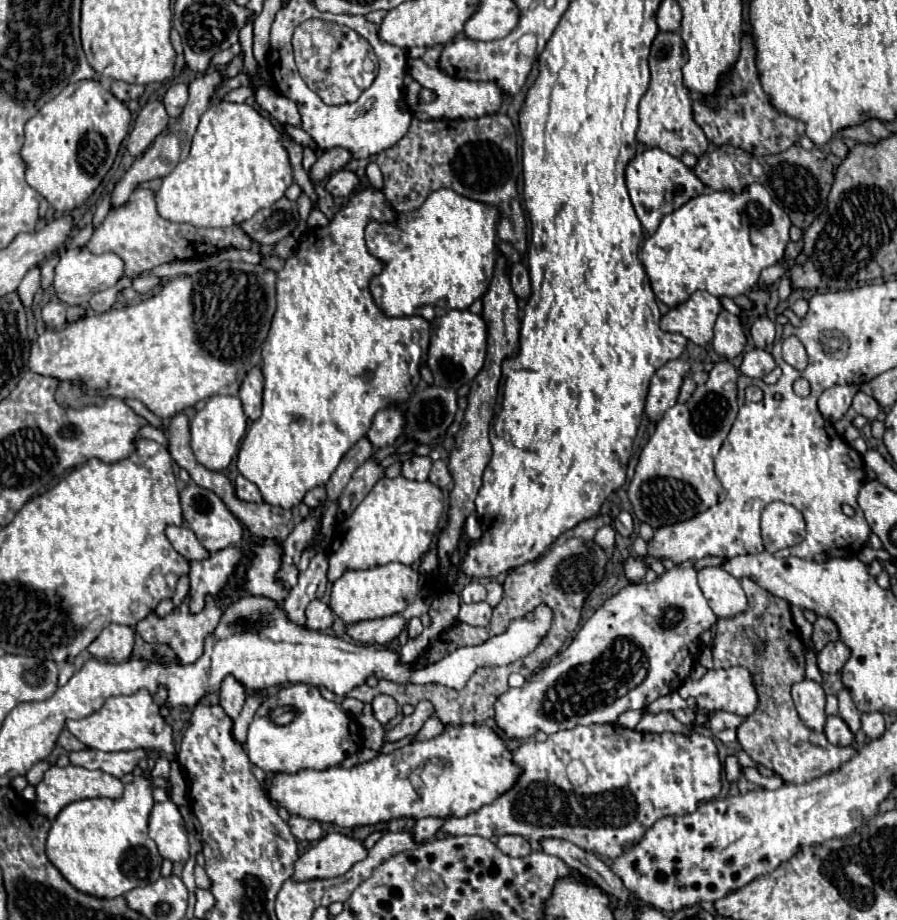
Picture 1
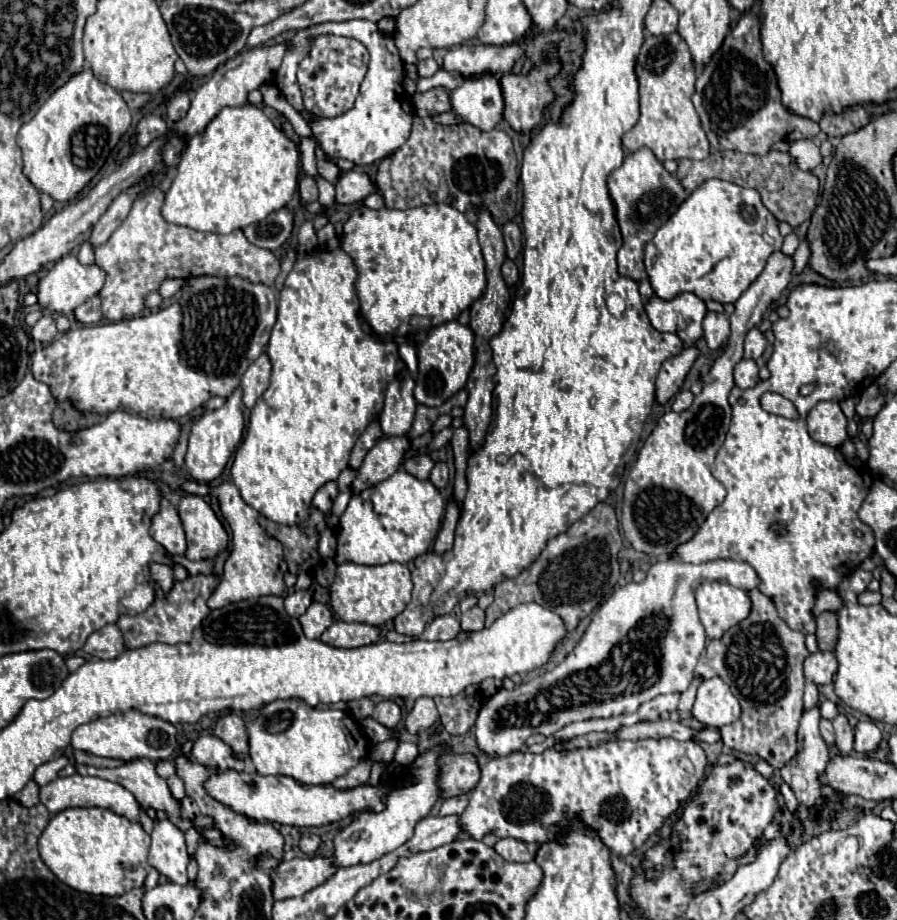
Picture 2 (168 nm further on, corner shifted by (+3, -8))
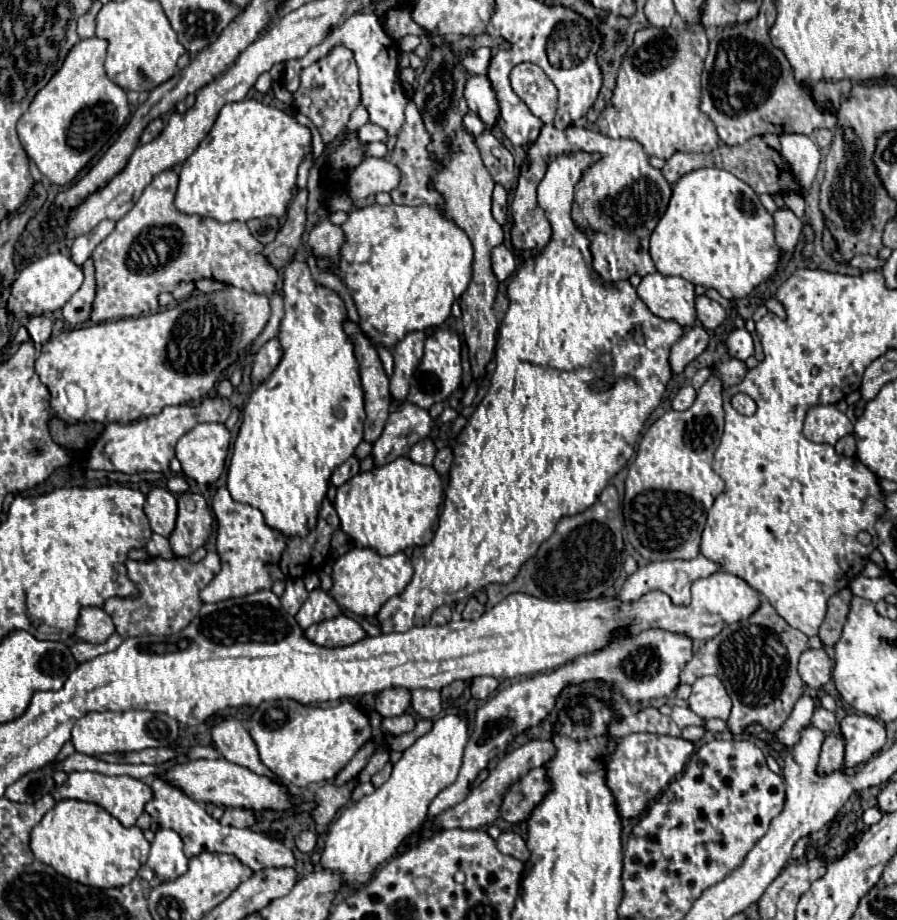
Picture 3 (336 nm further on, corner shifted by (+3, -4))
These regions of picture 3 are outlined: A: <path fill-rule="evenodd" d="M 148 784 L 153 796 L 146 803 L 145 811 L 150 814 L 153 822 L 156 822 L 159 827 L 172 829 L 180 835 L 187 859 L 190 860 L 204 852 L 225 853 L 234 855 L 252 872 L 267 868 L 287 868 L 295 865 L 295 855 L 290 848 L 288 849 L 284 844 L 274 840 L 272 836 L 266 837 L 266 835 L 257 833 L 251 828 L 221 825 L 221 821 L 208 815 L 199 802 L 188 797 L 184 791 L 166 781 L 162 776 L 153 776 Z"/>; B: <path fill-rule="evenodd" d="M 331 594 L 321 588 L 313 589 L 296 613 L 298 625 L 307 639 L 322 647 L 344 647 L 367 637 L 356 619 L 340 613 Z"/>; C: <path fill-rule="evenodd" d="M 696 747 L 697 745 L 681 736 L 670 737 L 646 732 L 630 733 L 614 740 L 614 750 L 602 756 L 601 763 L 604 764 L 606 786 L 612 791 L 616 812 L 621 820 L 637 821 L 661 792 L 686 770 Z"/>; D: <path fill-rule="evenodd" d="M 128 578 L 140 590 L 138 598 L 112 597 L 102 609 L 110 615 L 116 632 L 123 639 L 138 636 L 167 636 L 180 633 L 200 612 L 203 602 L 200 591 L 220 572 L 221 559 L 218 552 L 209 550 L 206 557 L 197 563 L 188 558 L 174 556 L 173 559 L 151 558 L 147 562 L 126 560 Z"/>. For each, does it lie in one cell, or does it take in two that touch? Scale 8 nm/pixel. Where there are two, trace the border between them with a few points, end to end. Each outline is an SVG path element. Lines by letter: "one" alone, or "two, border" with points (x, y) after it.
A: one
B: two, border (340, 614), (311, 624), (305, 630)
C: one
D: one

